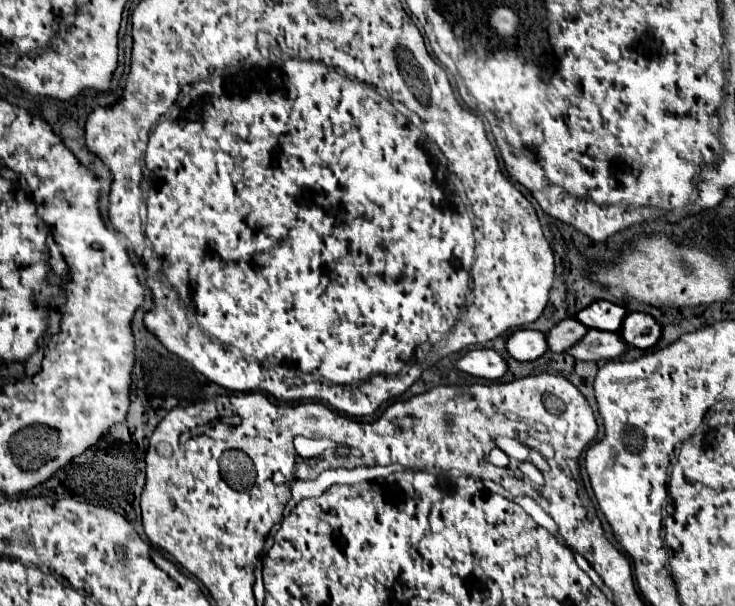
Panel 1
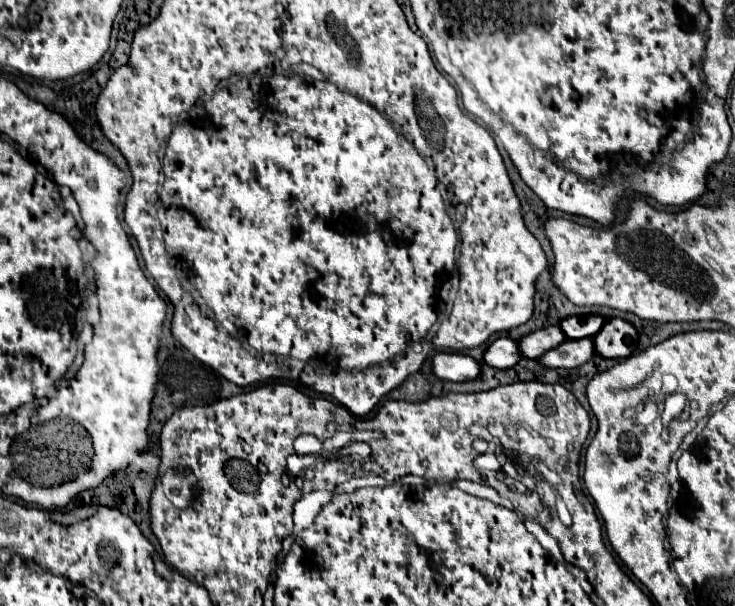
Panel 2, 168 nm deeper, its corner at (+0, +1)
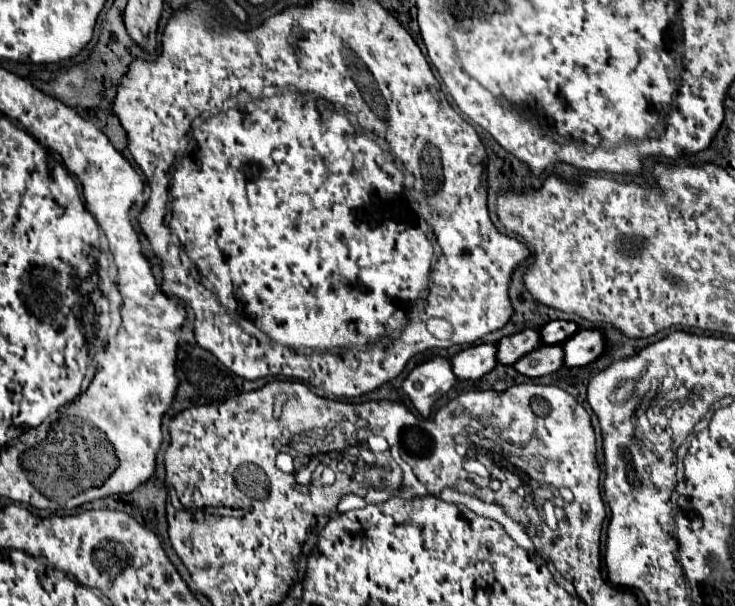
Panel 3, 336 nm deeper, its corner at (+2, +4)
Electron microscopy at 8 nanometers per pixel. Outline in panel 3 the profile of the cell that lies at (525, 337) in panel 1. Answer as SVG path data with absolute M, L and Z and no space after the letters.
M480 344L466 348L450 358L452 372L458 382L462 380L480 380L496 366L496 346L494 344Z

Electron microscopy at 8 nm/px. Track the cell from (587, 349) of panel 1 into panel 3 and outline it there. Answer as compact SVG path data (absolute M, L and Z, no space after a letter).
M554 344L554 346L540 346L538 350L532 350L530 354L522 356L514 364L514 370L528 378L540 378L556 372L560 366L562 366L562 348Z

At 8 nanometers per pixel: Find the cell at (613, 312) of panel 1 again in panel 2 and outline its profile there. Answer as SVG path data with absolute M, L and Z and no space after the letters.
M580 315L580 317L568 317L560 323L568 339L582 339L582 337L594 337L604 325L602 315Z

